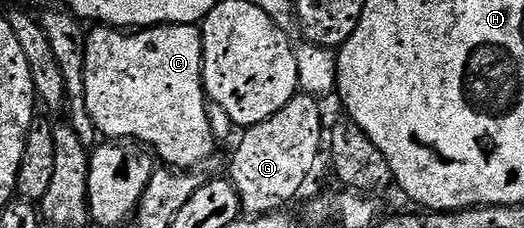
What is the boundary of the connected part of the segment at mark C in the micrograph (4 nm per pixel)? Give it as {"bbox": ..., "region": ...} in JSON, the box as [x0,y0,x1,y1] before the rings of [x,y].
{"bbox":[84,24,215,170],"region":[[[161,24],[158,28],[144,28],[142,30],[120,30],[118,28],[113,28],[110,26],[95,26],[86,33],[87,35],[87,53],[85,54],[85,66],[84,66],[84,76],[85,76],[85,92],[87,94],[87,102],[89,108],[89,114],[92,115],[92,120],[95,123],[98,131],[102,133],[105,137],[110,138],[115,142],[125,142],[121,140],[140,140],[143,144],[148,144],[149,147],[155,148],[155,152],[164,160],[162,162],[164,165],[170,166],[175,170],[195,170],[198,169],[198,164],[203,164],[211,155],[215,152],[215,132],[211,129],[211,116],[207,113],[207,108],[209,109],[209,97],[203,86],[203,30],[199,24]]]}

